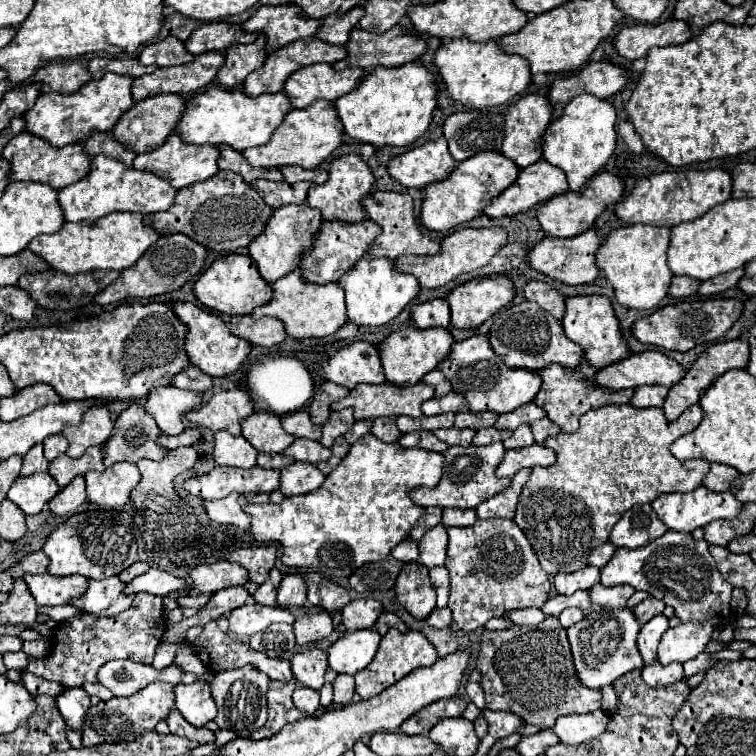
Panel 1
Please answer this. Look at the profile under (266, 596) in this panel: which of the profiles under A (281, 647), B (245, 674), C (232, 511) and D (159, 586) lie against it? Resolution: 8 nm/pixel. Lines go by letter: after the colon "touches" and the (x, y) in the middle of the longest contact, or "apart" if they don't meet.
A: apart
B: apart
C: apart
D: apart

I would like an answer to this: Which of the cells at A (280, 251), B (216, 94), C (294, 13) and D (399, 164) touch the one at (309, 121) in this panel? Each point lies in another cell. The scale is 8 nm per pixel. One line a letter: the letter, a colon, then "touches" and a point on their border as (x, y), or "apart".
A: apart
B: touches (271, 135)
C: apart
D: apart

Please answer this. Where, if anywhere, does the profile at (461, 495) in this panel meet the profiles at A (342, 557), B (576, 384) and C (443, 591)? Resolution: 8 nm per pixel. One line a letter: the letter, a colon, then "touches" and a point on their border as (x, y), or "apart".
A: touches (427, 486)
B: apart
C: apart

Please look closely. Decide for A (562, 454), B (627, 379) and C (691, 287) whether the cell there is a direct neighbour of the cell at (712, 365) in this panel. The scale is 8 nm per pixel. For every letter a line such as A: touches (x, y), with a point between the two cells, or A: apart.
A: touches (678, 416)
B: touches (678, 380)
C: apart

